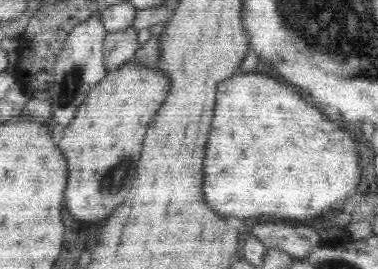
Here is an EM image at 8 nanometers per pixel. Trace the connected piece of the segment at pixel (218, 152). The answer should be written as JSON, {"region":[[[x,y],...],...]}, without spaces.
{"region":[[[255,72],[235,74],[217,86],[217,106],[205,156],[203,186],[207,202],[217,214],[237,218],[277,214],[279,218],[305,220],[327,213],[357,190],[362,172],[359,163],[355,136],[345,128],[337,128],[327,116],[307,104],[297,88]]]}

